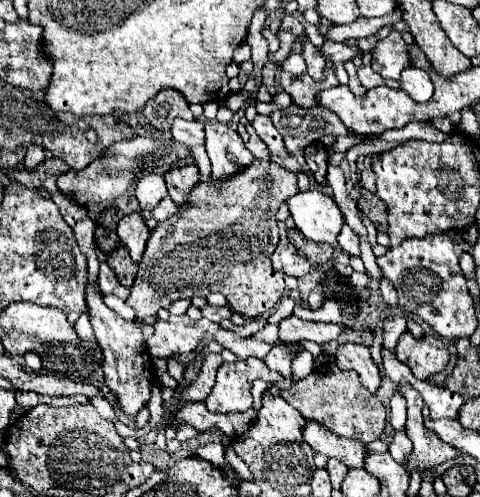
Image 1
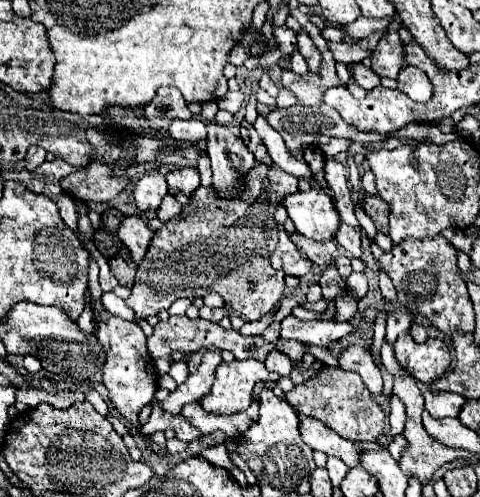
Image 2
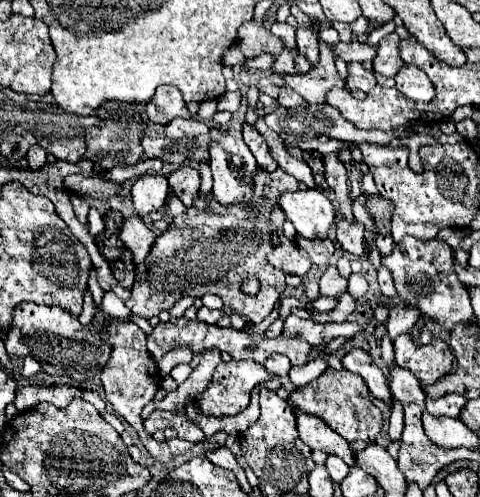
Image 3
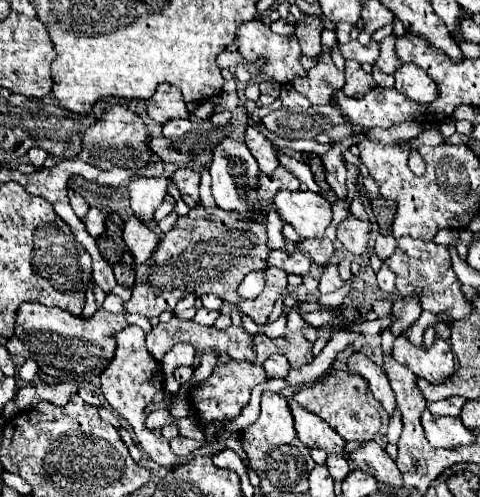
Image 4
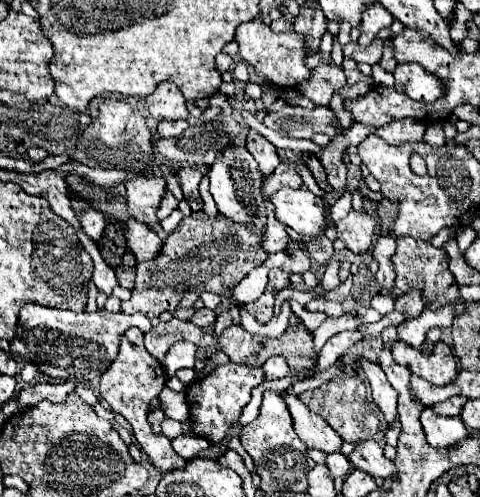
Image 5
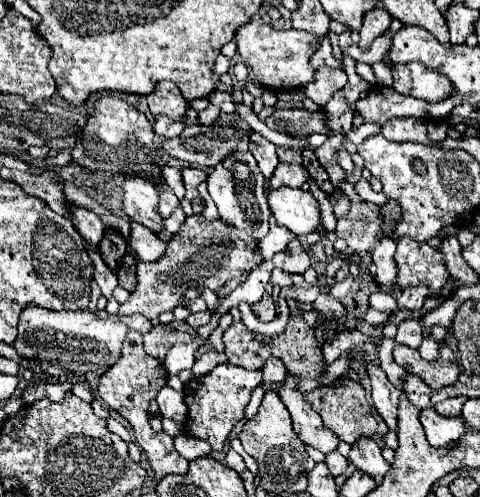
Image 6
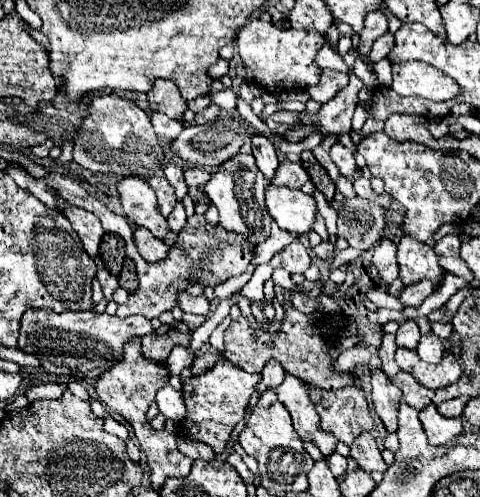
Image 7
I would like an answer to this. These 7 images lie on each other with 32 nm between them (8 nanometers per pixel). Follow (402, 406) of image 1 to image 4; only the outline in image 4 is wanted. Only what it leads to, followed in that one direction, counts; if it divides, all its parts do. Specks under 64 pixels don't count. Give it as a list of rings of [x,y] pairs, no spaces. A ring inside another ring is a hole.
[[[396,410],[394,416],[392,416],[392,422],[390,422],[390,426],[388,426],[386,438],[388,438],[390,444],[396,444],[398,438],[400,438],[400,434],[402,434],[402,416],[400,416],[400,412]]]

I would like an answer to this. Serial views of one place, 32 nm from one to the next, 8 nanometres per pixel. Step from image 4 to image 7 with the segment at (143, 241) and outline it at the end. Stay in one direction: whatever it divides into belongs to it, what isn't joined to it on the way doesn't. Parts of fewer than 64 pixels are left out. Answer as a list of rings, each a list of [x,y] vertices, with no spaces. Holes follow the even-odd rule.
[[[136,228],[134,242],[146,262],[160,262],[168,256],[168,246],[162,240],[154,238],[146,228]]]

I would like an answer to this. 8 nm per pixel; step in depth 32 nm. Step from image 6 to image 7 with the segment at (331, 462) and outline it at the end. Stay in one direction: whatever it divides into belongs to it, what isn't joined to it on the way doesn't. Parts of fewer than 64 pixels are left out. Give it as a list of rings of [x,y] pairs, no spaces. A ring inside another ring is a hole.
[[[332,452],[332,454],[326,458],[326,462],[328,462],[328,466],[330,466],[330,470],[332,470],[332,474],[334,474],[336,478],[340,478],[340,476],[346,472],[346,458],[340,456],[338,452]]]

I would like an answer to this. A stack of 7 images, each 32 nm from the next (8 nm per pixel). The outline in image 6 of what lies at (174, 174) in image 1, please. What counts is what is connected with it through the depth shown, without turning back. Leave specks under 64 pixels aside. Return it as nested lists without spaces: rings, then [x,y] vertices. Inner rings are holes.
[[[184,168],[182,178],[184,178],[184,186],[186,186],[186,198],[192,202],[194,212],[202,214],[206,208],[206,202],[202,200],[200,192],[198,192],[198,184],[208,180],[208,174],[204,170],[198,170],[198,168]]]

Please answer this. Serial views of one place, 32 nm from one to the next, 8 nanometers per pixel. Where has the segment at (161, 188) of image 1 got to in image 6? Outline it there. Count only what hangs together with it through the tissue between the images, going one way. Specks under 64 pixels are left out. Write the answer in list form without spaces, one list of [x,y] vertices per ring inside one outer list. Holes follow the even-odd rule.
[[[126,178],[122,182],[122,204],[130,220],[150,228],[154,234],[164,232],[164,220],[158,214],[156,186],[146,178]]]

